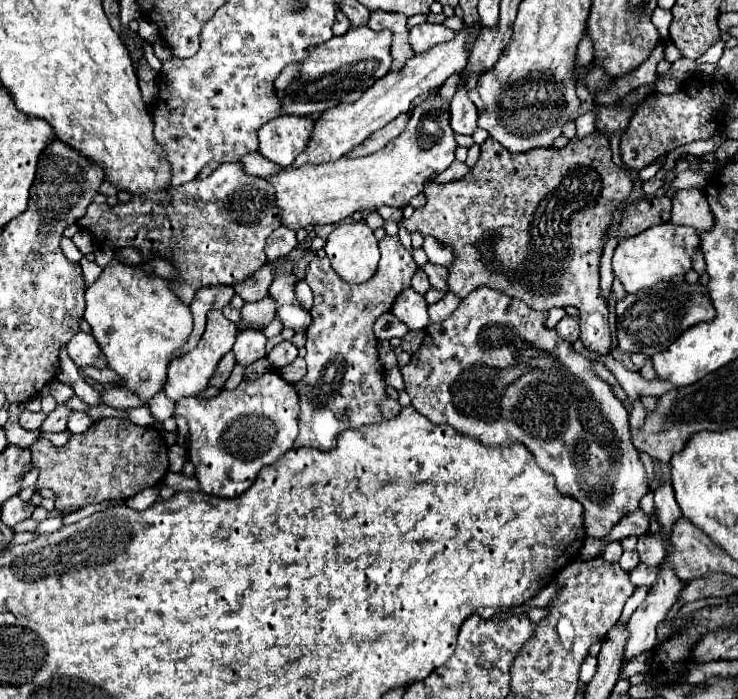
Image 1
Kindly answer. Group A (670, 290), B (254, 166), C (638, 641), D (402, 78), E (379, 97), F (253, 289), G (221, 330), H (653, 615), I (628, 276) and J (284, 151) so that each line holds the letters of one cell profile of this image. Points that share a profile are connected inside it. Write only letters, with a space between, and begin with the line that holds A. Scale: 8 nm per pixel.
A
B
C H
D E
F
G
I
J

